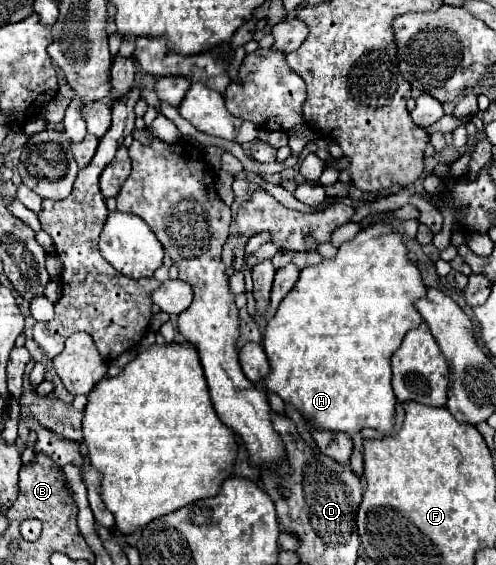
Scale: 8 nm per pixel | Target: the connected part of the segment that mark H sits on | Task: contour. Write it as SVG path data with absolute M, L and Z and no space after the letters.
M374 223L354 239L342 243L332 261L302 269L298 283L266 323L262 337L262 347L270 363L270 373L262 379L266 393L276 393L286 405L294 405L316 429L346 433L348 437L354 437L364 427L392 433L396 397L390 385L390 357L400 347L404 335L422 323L414 301L426 295L420 271L408 261L406 253L408 249L398 233L384 223Z

